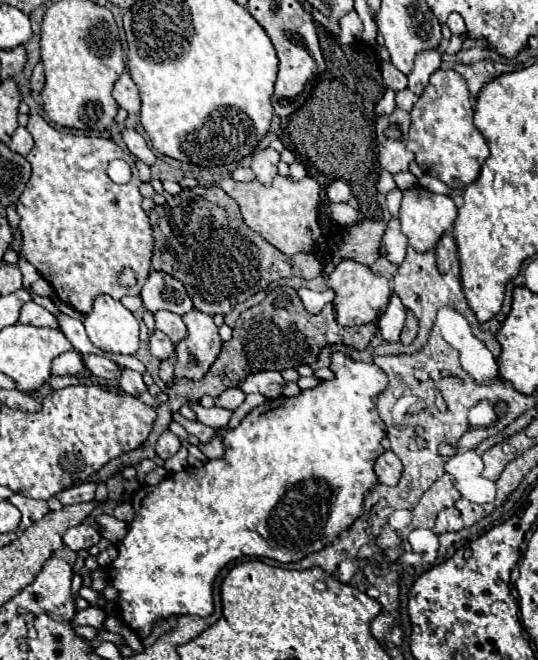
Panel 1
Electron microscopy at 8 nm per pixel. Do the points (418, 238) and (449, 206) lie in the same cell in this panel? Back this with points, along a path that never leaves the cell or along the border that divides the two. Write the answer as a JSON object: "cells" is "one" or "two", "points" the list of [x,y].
{"cells":"one","points":[[423,227]]}

